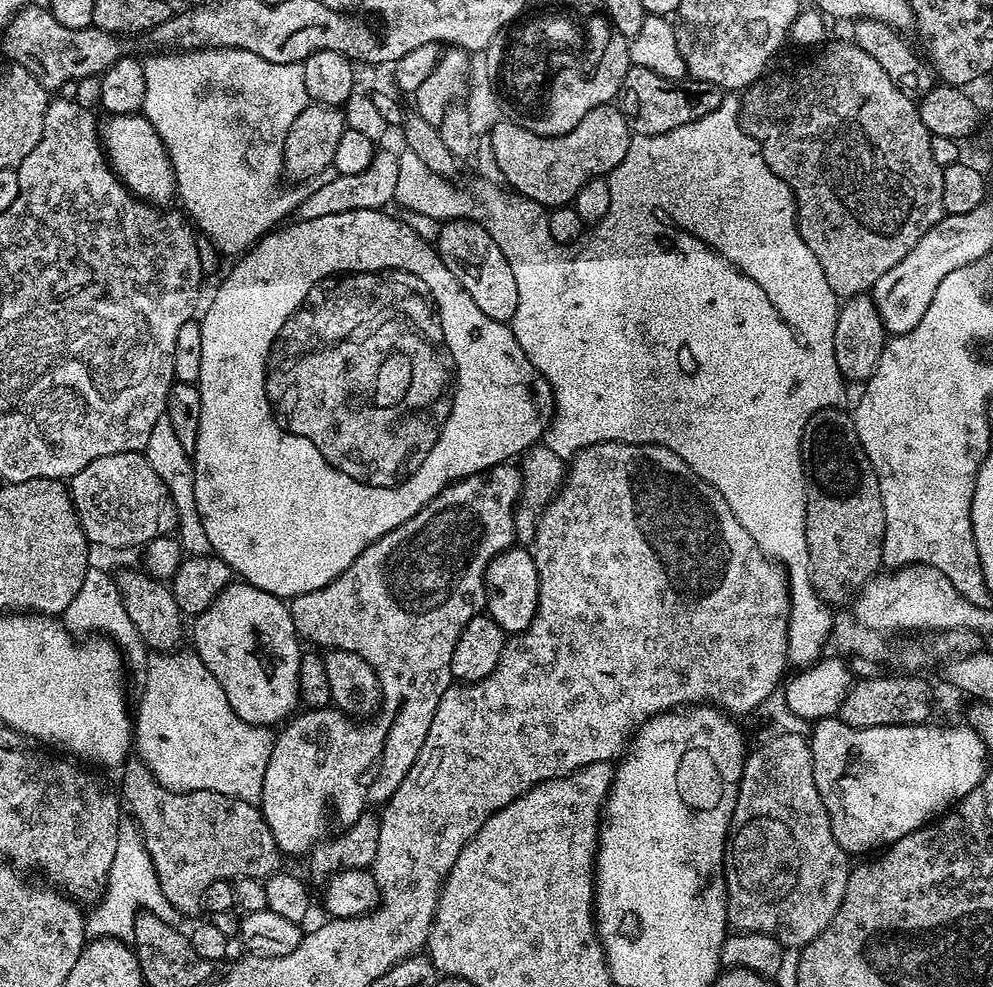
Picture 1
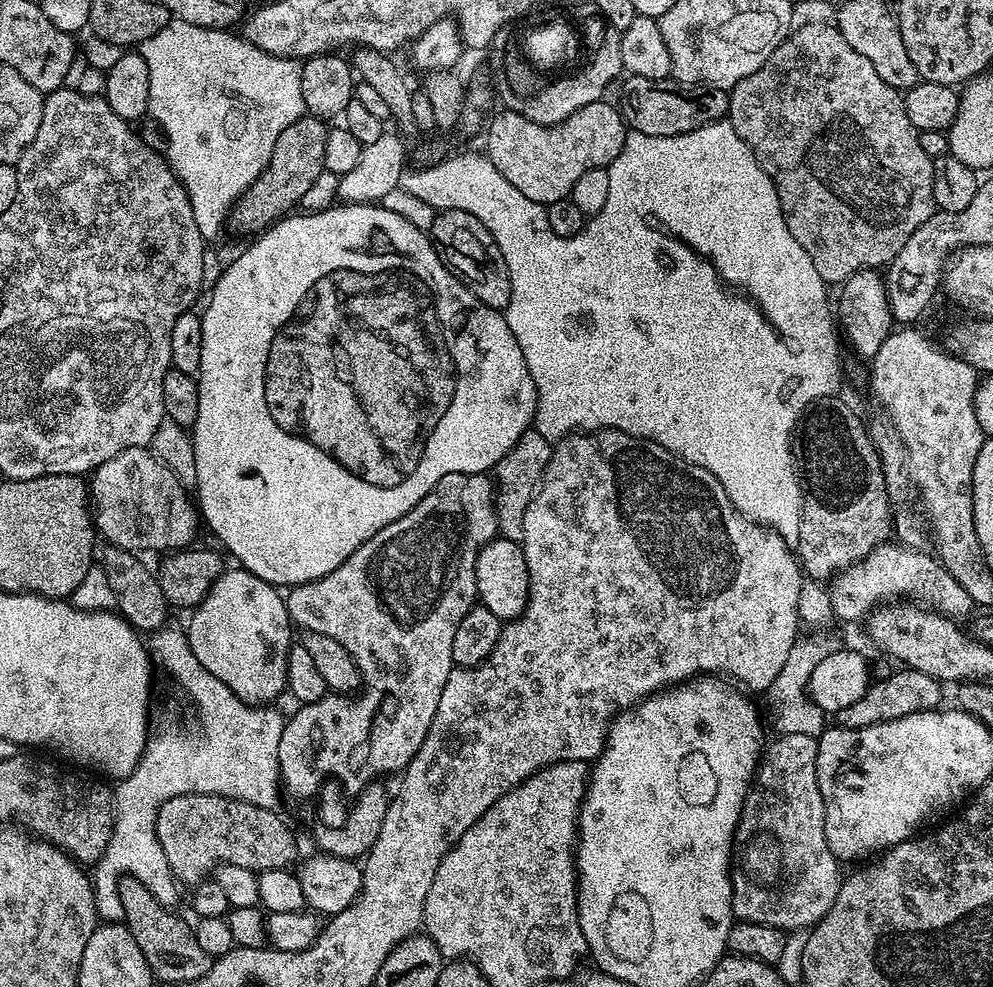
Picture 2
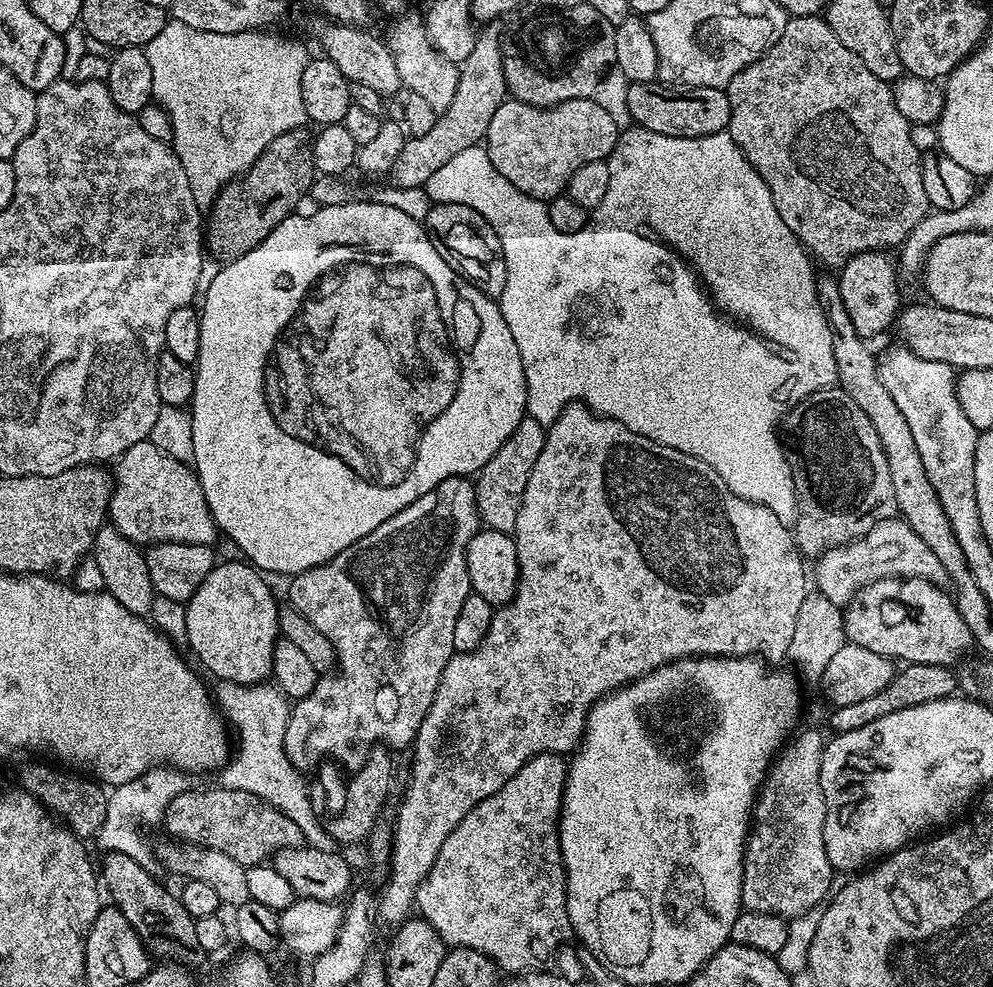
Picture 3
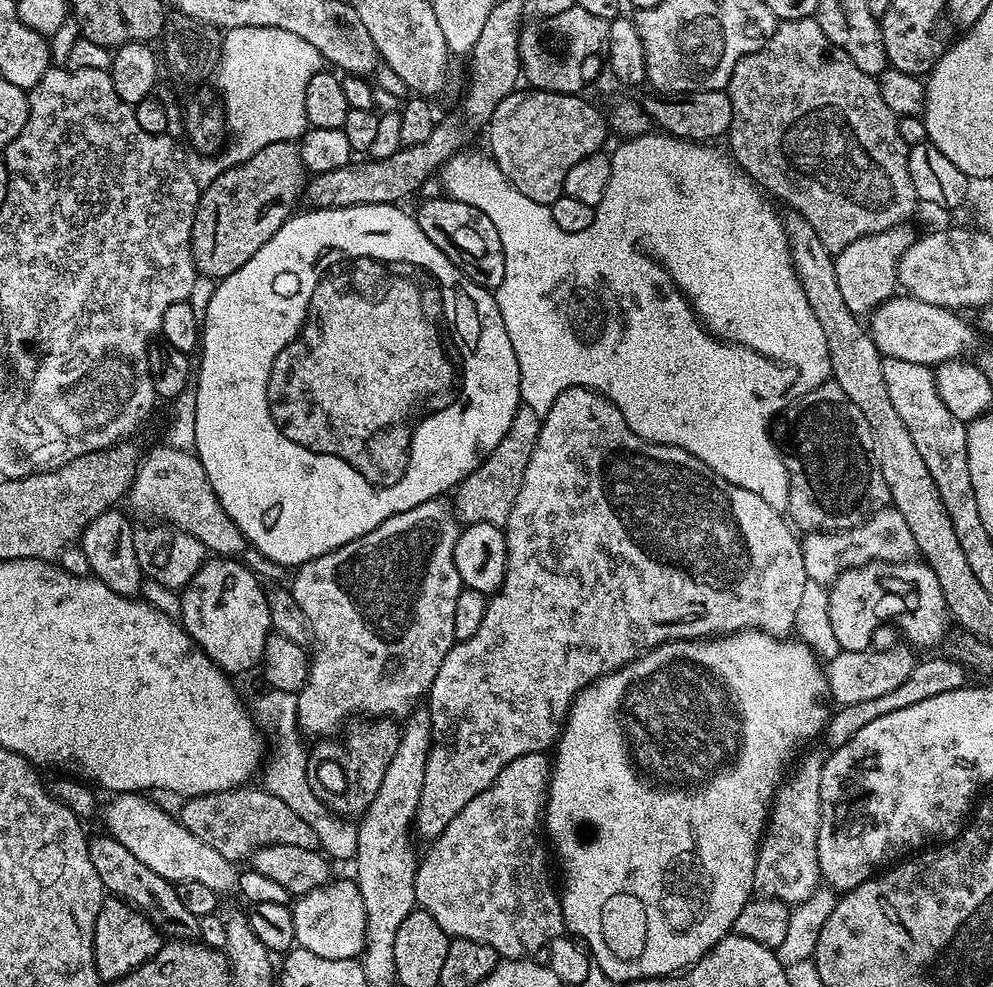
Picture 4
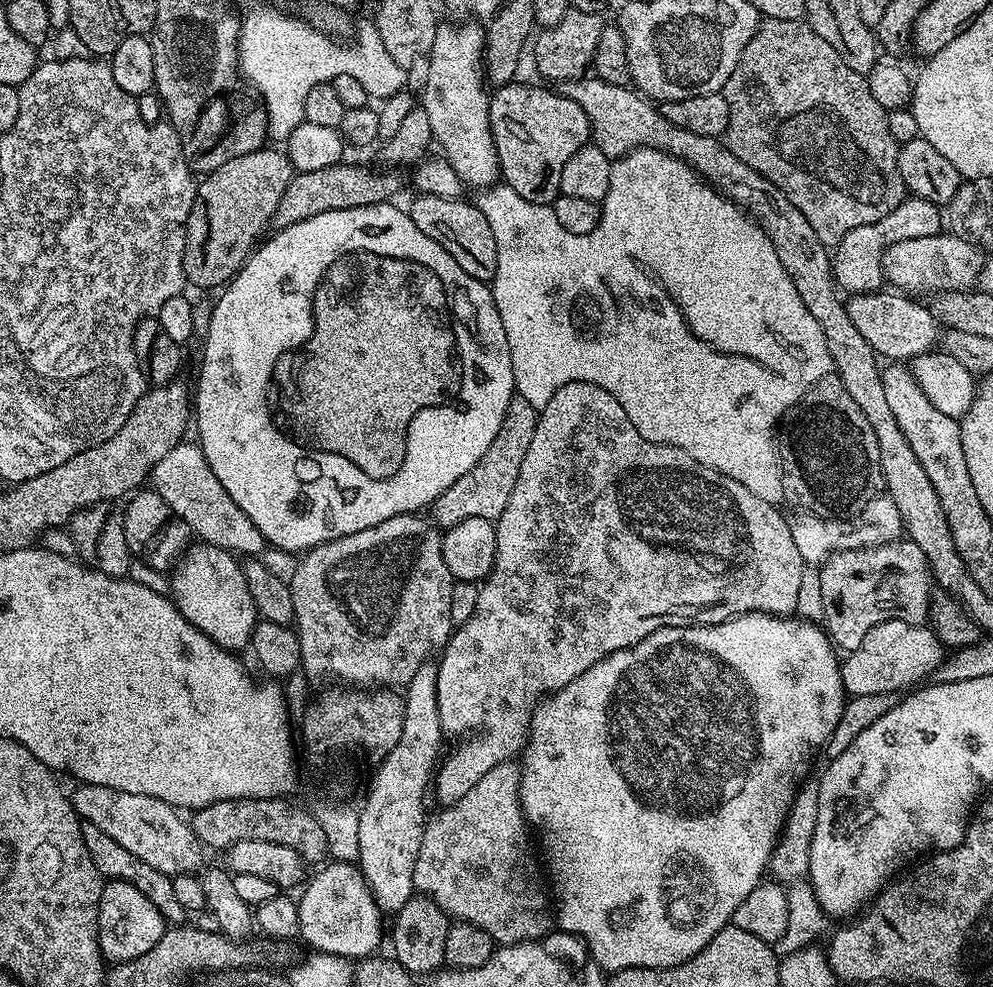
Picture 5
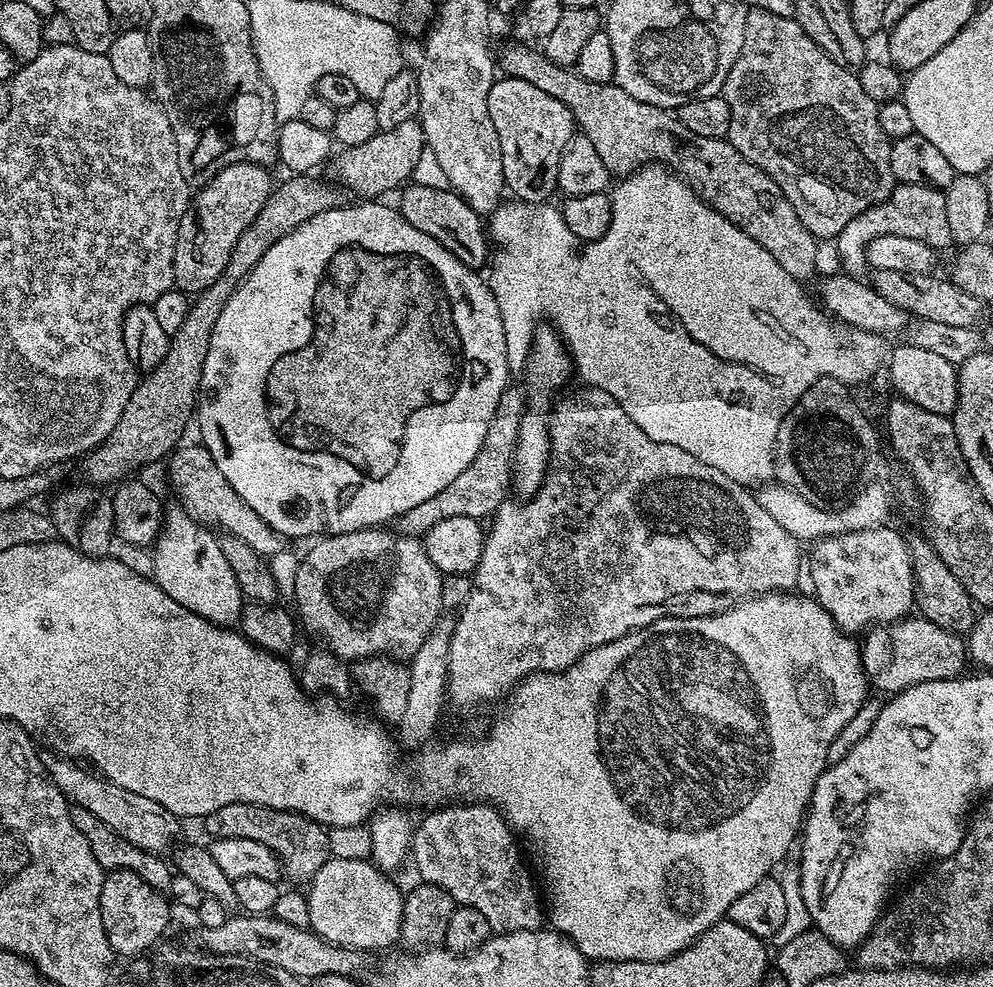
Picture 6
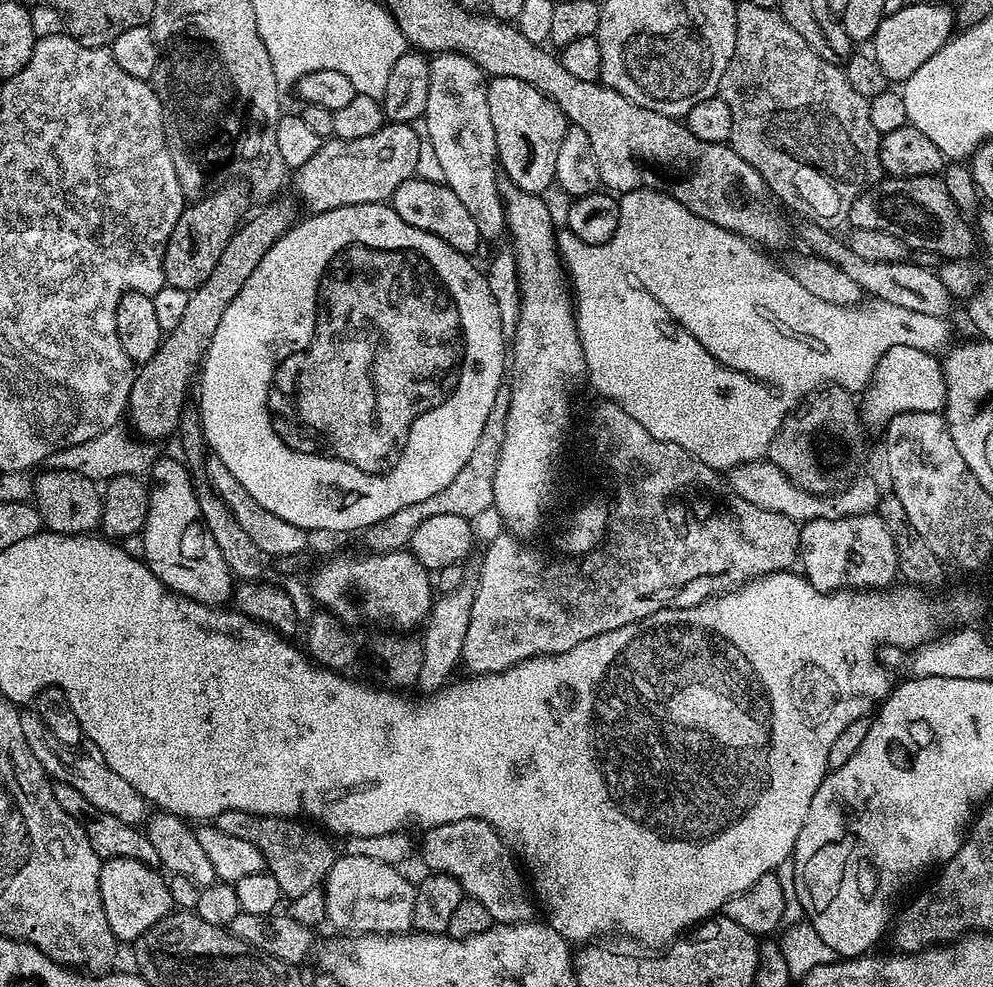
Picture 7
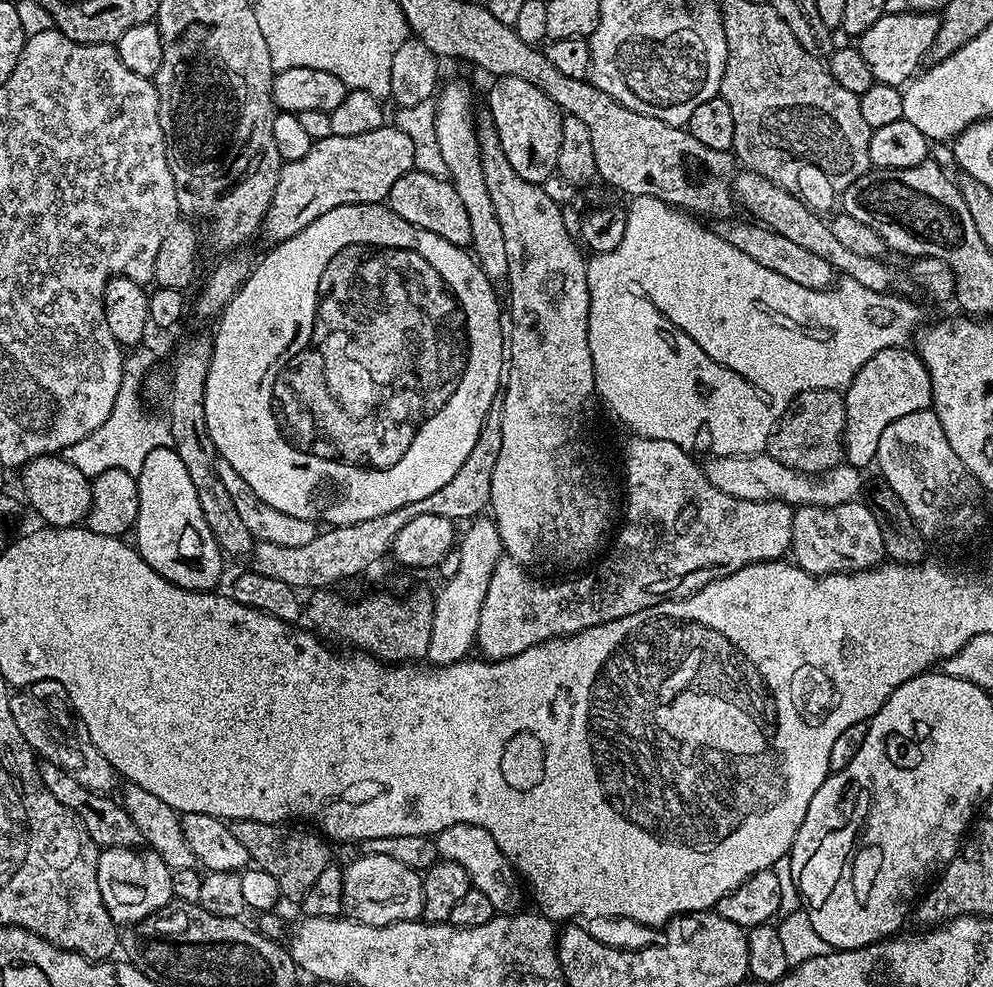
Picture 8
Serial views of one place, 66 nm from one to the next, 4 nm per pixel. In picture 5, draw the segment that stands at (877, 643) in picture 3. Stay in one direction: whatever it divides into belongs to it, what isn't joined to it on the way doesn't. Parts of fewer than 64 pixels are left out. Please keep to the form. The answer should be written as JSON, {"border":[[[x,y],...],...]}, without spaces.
{"border":[[[901,538],[873,548],[835,552],[818,569],[822,584],[822,620],[829,640],[841,653],[847,654],[862,646],[862,638],[866,638],[866,634],[878,626],[878,622],[905,620],[911,624],[924,624],[928,620],[928,605],[934,595],[934,579],[928,570],[926,554],[922,554],[922,550],[918,550],[912,540]]]}

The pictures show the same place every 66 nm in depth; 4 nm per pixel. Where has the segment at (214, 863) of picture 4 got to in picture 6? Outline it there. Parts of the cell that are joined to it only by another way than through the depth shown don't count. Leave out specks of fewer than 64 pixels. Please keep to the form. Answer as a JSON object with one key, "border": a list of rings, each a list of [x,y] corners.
{"border":[[[56,754],[48,755],[52,756],[43,757],[44,767],[48,769],[48,777],[60,787],[65,800],[82,810],[90,810],[90,814],[94,814],[98,822],[106,822],[106,826],[110,826],[114,834],[126,838],[126,842],[138,846],[143,852],[164,854],[168,847],[173,847],[172,839],[176,836],[178,820],[158,802],[153,802],[151,798],[142,798],[142,794],[134,794],[134,790],[122,790],[122,786],[105,780],[95,771],[71,759],[61,758]]]}

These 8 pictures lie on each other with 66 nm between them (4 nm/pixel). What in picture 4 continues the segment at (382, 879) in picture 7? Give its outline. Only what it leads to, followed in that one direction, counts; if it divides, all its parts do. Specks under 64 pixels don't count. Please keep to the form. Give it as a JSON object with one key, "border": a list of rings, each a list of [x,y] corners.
{"border":[[[329,879],[318,890],[310,890],[291,905],[294,938],[301,948],[326,959],[357,959],[364,950],[366,906],[355,879]]]}

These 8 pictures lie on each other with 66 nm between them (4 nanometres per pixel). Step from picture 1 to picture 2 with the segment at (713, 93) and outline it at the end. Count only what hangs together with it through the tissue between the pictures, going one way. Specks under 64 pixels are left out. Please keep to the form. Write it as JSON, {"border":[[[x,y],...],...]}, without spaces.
{"border":[[[628,76],[620,88],[618,107],[625,125],[633,132],[651,136],[677,136],[725,119],[728,92],[709,84],[680,84],[671,78],[655,80]]]}

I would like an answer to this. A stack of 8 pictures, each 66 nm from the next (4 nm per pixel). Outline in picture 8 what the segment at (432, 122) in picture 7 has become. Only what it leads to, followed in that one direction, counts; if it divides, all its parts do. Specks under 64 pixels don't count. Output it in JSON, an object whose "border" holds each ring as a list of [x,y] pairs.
{"border":[[[452,80],[439,89],[434,101],[437,110],[437,140],[442,159],[447,175],[458,190],[458,198],[462,198],[462,206],[466,206],[466,214],[470,217],[470,251],[488,280],[507,281],[506,241],[502,235],[502,226],[498,223],[498,214],[494,214],[494,202],[490,202],[490,193],[486,190],[486,177],[476,137],[477,117],[472,116],[472,92],[462,81]]]}

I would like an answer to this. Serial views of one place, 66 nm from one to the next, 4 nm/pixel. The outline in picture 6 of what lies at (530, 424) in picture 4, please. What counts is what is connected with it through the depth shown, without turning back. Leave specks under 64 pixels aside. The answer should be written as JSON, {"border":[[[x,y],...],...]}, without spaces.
{"border":[[[508,387],[502,398],[498,398],[494,418],[490,418],[490,430],[486,430],[486,438],[478,454],[474,454],[474,462],[470,462],[470,466],[466,466],[466,470],[462,470],[462,474],[458,474],[458,478],[454,478],[450,486],[446,486],[446,490],[438,490],[434,498],[426,498],[426,502],[406,510],[406,514],[397,516],[394,521],[395,531],[402,536],[423,538],[431,528],[438,526],[438,522],[446,522],[446,518],[474,518],[483,521],[491,517],[496,507],[504,503],[510,492],[512,459],[518,446],[518,434],[525,411],[525,389]]]}

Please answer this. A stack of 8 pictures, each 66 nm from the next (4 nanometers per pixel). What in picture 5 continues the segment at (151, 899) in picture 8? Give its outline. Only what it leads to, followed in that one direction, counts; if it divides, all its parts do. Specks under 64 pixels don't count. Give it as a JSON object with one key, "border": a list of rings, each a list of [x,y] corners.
{"border":[[[108,880],[100,895],[100,909],[98,910],[98,942],[100,952],[105,961],[112,964],[130,962],[134,958],[146,954],[146,950],[154,950],[158,938],[162,938],[166,921],[164,915],[130,882]]]}

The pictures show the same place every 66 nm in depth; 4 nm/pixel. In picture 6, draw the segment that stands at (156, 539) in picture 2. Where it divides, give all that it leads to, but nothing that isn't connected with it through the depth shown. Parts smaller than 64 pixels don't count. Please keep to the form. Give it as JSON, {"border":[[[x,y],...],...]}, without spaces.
{"border":[[[185,443],[177,447],[167,461],[168,480],[176,487],[176,496],[181,500],[177,501],[184,511],[213,530],[223,530],[234,538],[242,538],[246,546],[258,550],[258,554],[266,558],[278,555],[286,544],[285,537],[279,536],[258,514],[254,514],[254,510],[250,510],[250,506],[246,506],[246,502],[242,502],[242,498],[238,498],[238,490],[234,490],[234,486],[230,486],[226,478],[222,478],[222,470],[218,470],[218,462],[210,458],[210,450],[206,450],[203,443],[195,443]]]}

